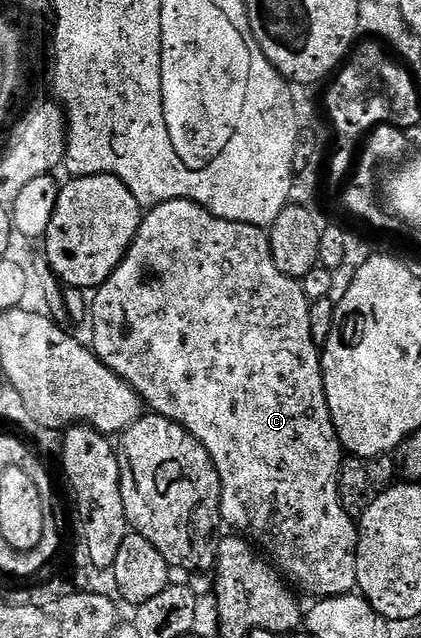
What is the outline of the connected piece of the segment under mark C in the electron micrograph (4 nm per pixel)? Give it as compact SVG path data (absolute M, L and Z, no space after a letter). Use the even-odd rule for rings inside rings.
M185 199L178 201L166 201L164 204L159 204L157 207L151 208L141 218L140 228L128 253L124 260L120 262L118 269L114 269L114 273L110 276L102 286L95 288L94 298L90 303L90 324L92 323L92 340L90 346L95 351L96 356L109 367L112 372L118 377L122 377L122 381L126 381L131 387L140 394L141 400L146 404L149 412L166 417L170 421L174 421L178 425L182 425L196 440L206 449L206 453L210 453L210 457L214 461L214 465L218 469L218 477L220 478L220 517L225 524L229 523L233 527L233 532L239 533L241 536L247 537L261 552L266 553L267 558L278 568L281 576L293 588L305 591L308 595L316 595L320 599L329 599L335 595L350 595L357 590L356 586L356 541L358 538L358 527L354 522L353 516L346 513L346 509L340 503L340 465L342 462L342 448L340 446L340 438L336 436L334 429L334 421L332 414L328 408L326 401L326 393L324 392L324 378L322 377L322 369L320 368L320 352L321 348L314 341L314 337L310 333L310 309L312 303L303 291L303 285L299 279L291 279L288 275L282 273L282 269L278 269L278 265L274 265L274 257L272 256L272 244L269 236L263 230L254 225L246 225L245 223L235 223L234 221L226 221L211 215L207 209L200 207L196 203L191 203Z

